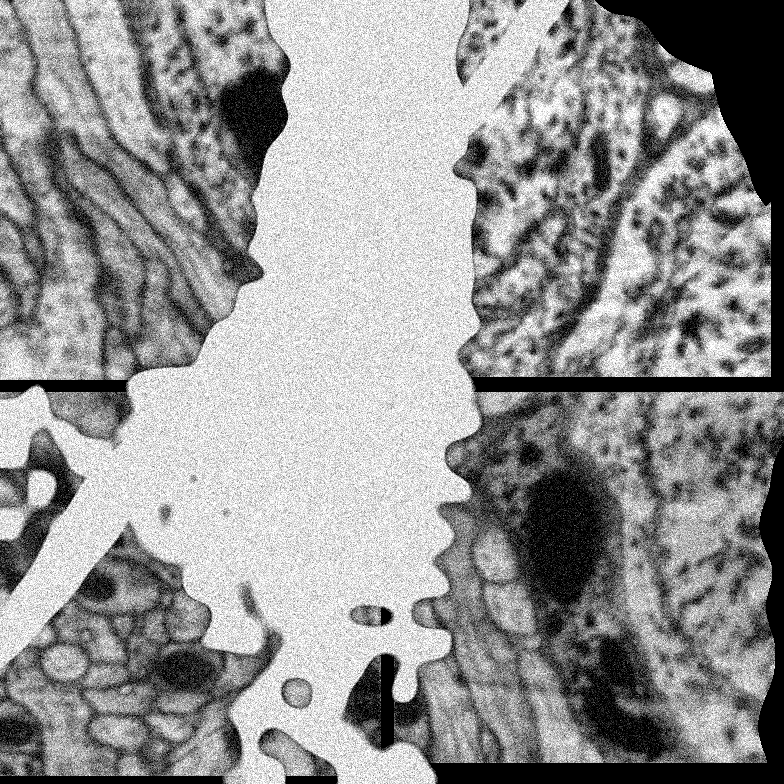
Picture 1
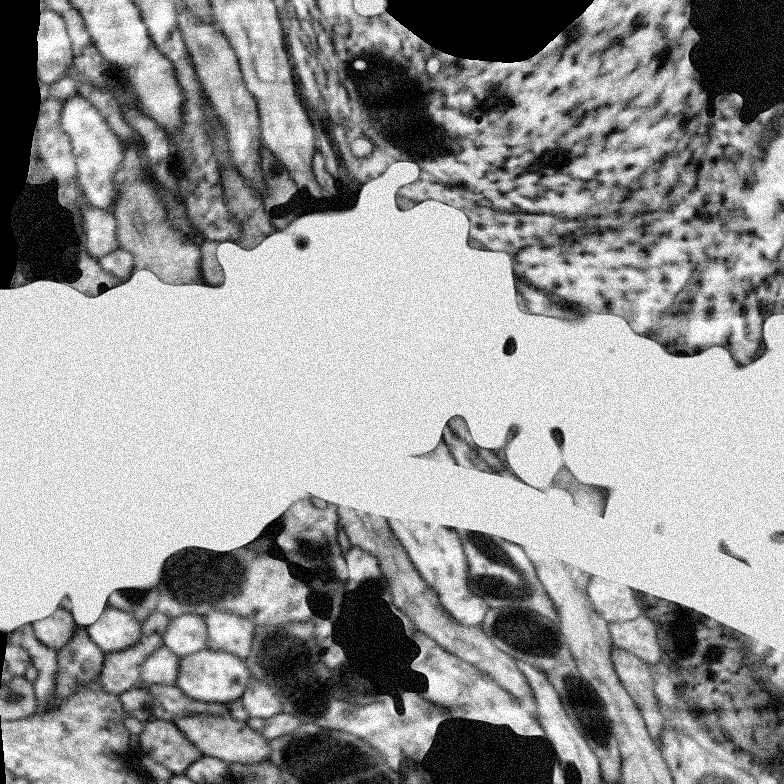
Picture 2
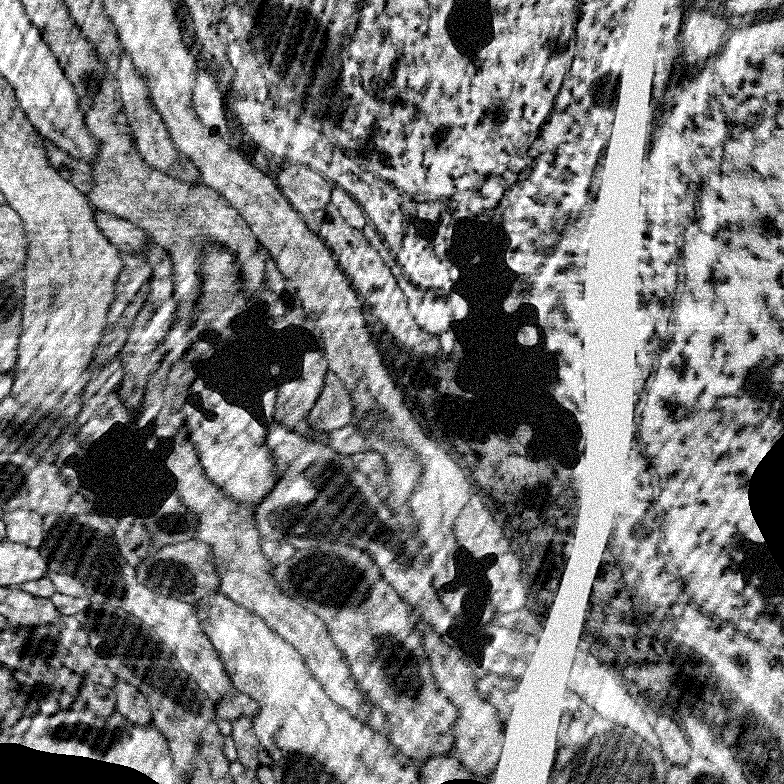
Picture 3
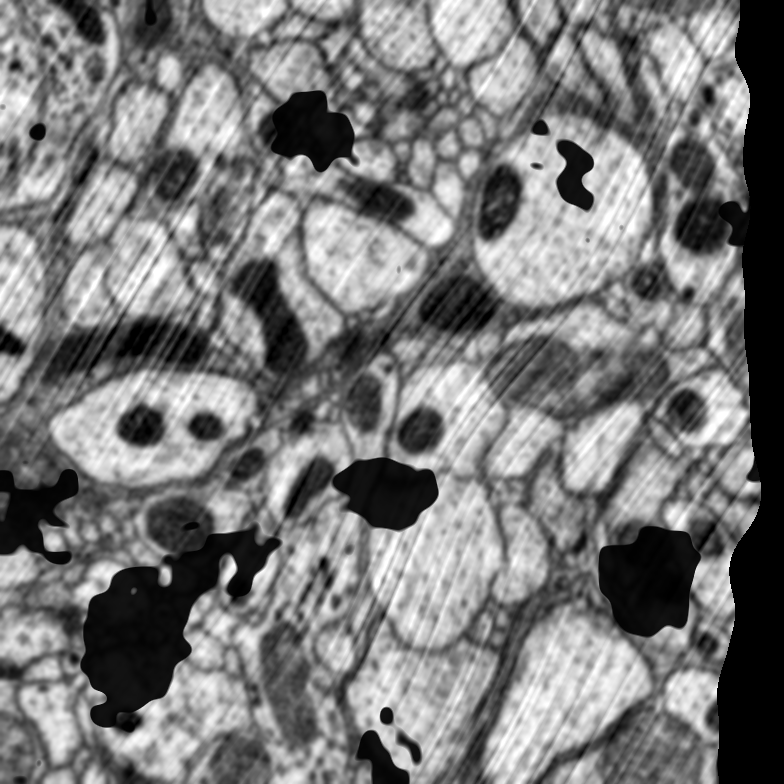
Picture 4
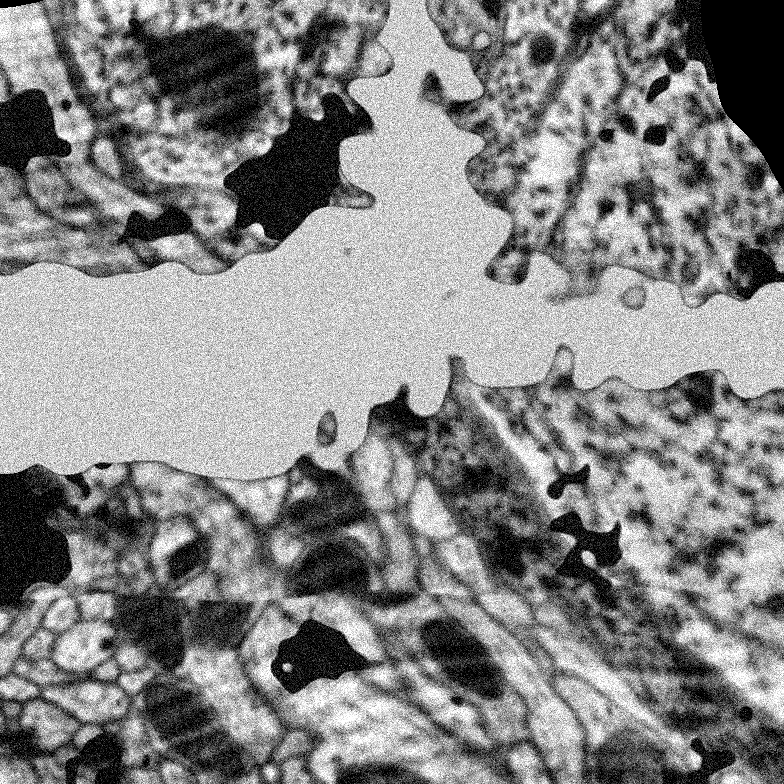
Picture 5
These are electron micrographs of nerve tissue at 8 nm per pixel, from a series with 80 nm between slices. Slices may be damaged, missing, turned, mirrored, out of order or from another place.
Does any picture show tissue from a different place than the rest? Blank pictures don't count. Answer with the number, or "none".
4

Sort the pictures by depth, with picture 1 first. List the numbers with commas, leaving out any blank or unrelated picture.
1, 2, 5, 3

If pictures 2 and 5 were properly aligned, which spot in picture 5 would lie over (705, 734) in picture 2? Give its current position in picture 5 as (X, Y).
(617, 689)

